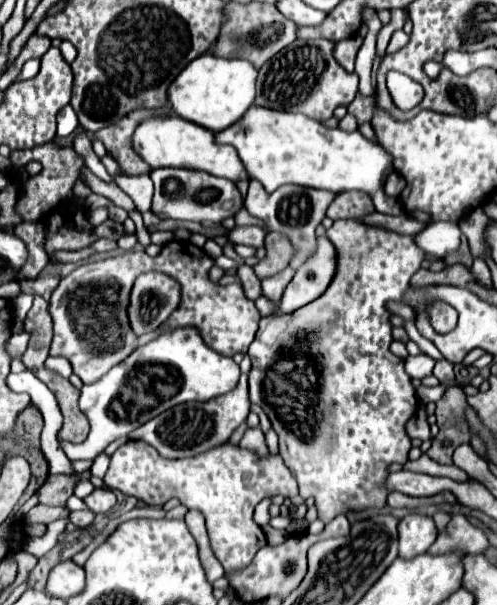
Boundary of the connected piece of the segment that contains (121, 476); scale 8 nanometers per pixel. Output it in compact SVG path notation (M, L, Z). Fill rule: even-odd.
M131 440L115 450L103 480L107 488L121 490L123 494L135 496L147 504L163 506L169 498L179 498L183 506L199 510L207 520L211 546L217 560L225 568L225 578L231 572L243 570L253 560L257 550L267 544L265 532L253 520L255 506L265 496L282 495L293 499L299 493L295 478L279 456L257 460L253 452L245 452L243 448L231 444L211 448L201 456L169 460L159 456L153 446Z

